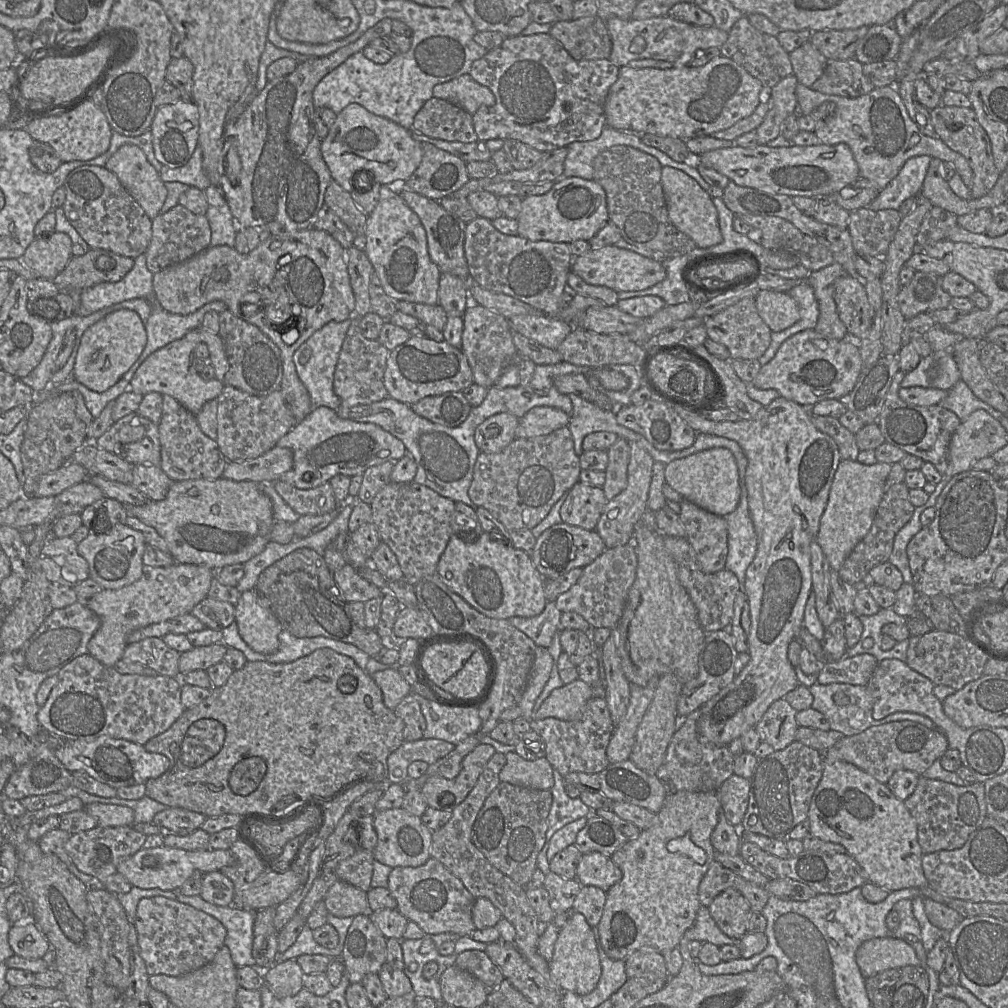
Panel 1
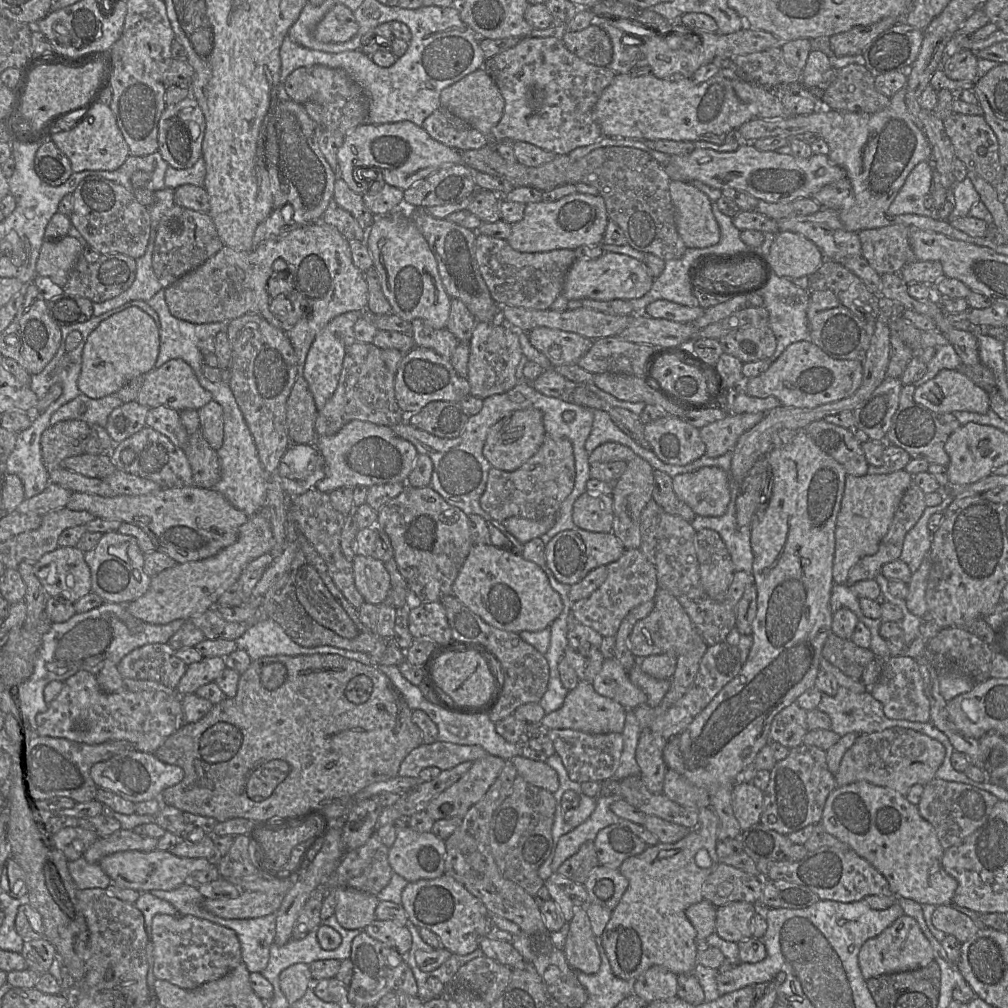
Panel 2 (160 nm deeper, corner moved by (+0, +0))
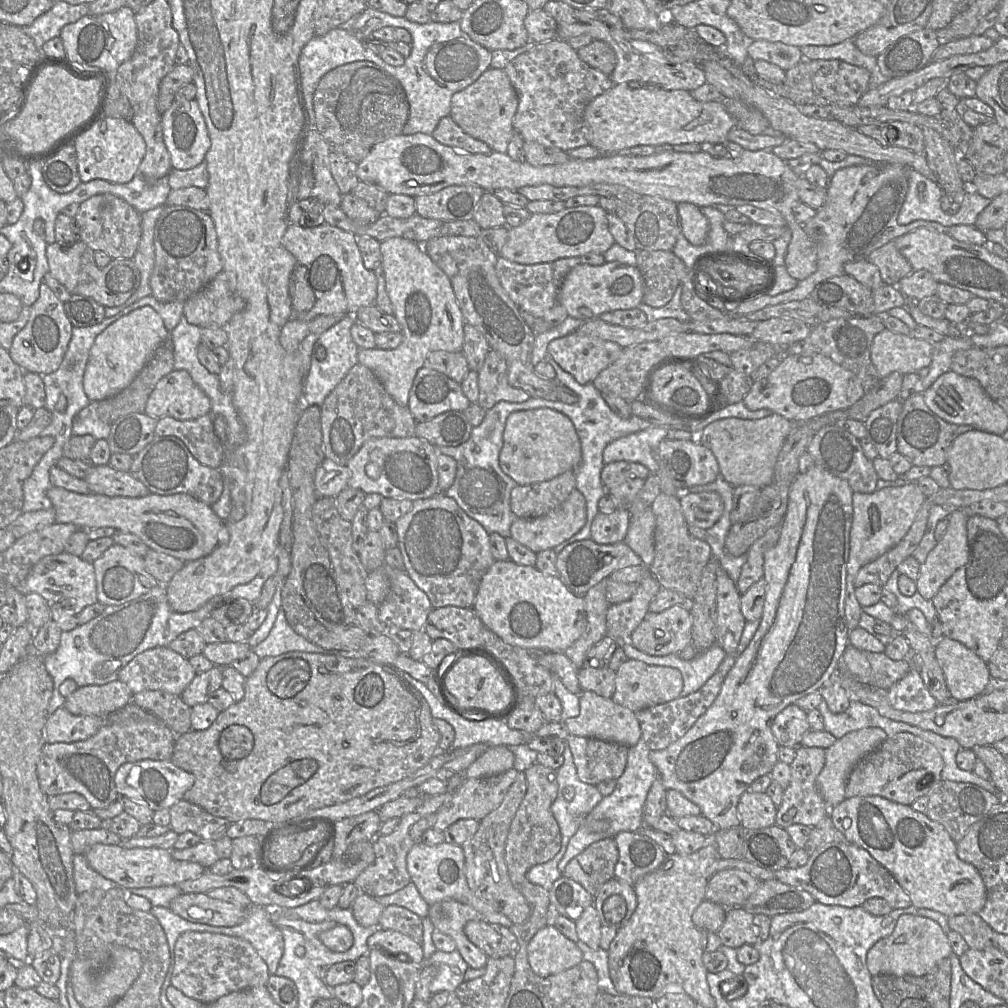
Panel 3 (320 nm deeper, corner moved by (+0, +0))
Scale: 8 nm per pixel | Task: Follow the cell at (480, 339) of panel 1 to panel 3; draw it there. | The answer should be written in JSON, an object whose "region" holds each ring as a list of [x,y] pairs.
{"region":[[[490,349],[482,368],[478,371],[479,397],[477,404],[485,410],[500,401],[521,403],[531,396],[523,389],[512,386],[508,378],[508,365],[505,358]]]}

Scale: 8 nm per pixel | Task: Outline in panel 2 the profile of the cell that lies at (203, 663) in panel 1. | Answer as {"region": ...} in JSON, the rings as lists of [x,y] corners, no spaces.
{"region":[[[203,657],[199,662],[187,665],[176,691],[178,695],[196,693],[203,685],[214,682],[226,668],[224,657]]]}

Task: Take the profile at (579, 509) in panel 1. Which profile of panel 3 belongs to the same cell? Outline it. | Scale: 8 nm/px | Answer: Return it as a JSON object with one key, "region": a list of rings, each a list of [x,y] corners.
{"region":[[[620,506],[611,513],[599,511],[591,524],[591,540],[599,544],[623,542],[627,535],[631,516],[627,508]]]}

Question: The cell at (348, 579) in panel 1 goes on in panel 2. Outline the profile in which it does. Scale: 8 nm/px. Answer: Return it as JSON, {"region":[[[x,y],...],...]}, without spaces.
{"region":[[[315,488],[298,496],[288,496],[288,502],[291,519],[295,521],[297,529],[324,559],[336,587],[353,607],[359,609],[365,601],[355,586],[353,562],[346,559],[340,544],[345,515],[333,507],[329,493]]]}

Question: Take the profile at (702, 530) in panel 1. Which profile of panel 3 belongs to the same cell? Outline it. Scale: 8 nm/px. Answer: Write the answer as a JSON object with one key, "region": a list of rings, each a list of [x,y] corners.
{"region":[[[719,565],[716,575],[716,644],[728,655],[738,655],[738,644],[746,624],[741,613],[741,596],[736,583]]]}

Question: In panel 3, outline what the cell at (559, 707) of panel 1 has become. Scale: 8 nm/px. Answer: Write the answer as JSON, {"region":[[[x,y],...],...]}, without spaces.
{"region":[[[586,690],[580,692],[579,703],[579,715],[562,721],[571,735],[616,742],[628,747],[636,745],[642,738],[635,712],[614,702],[611,698]]]}

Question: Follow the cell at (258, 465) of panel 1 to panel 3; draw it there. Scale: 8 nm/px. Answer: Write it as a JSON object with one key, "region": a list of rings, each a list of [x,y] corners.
{"region":[[[325,458],[318,467],[314,477],[315,491],[318,497],[336,497],[347,488],[350,470],[346,465],[340,465]]]}

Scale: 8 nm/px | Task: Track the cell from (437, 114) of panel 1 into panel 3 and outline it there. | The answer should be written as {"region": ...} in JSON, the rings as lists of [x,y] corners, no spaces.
{"region":[[[451,116],[441,118],[431,135],[440,143],[462,152],[481,154],[492,152],[488,144],[467,134]]]}

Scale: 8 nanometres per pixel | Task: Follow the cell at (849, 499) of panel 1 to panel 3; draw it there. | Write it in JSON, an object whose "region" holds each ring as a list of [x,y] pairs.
{"region":[[[916,482],[877,489],[873,493],[853,492],[853,521],[849,538],[846,584],[854,582],[859,570],[896,546],[907,534],[926,501]]]}

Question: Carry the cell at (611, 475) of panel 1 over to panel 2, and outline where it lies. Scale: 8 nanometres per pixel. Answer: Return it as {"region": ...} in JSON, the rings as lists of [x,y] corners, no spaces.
{"region":[[[636,456],[626,462],[626,470],[612,486],[614,522],[612,533],[627,549],[641,546],[641,514],[653,499],[654,468],[643,458]]]}

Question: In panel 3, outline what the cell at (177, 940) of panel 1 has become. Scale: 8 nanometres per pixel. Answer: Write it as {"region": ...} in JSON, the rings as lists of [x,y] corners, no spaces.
{"region":[[[187,931],[175,943],[171,984],[186,996],[198,1001],[210,1003],[232,992],[266,986],[269,976],[266,962],[243,938]]]}

